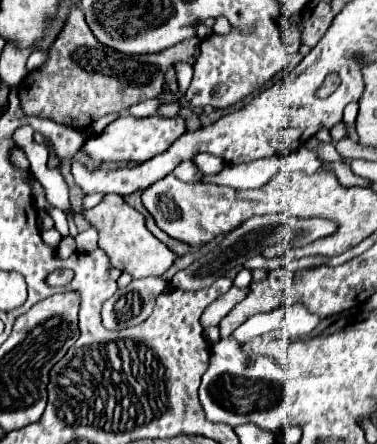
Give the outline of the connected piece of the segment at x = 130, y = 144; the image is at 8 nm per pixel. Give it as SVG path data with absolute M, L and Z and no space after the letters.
M120 116L104 132L94 134L86 140L82 150L86 150L98 162L146 162L172 146L172 142L184 134L184 122L180 118L162 118L162 116L148 116L148 118L134 118L134 116Z

